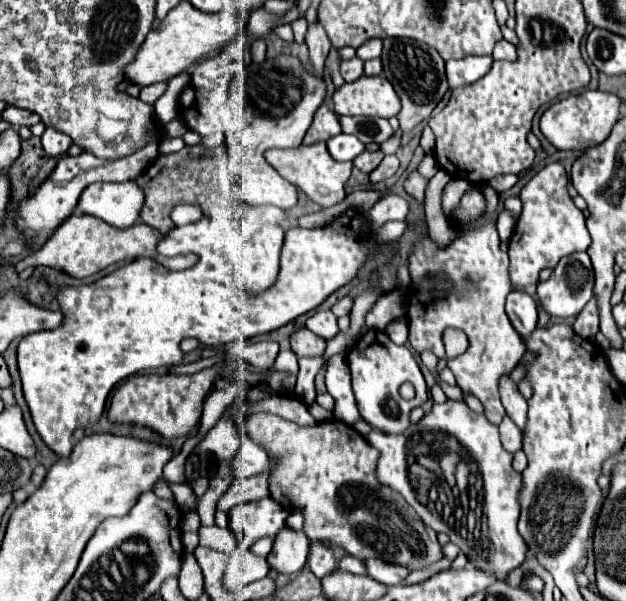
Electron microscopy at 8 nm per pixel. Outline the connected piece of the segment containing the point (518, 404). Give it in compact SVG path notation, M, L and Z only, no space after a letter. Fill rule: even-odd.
M508 376L502 378L502 382L500 382L500 398L502 398L502 404L506 408L506 414L524 432L526 420L528 420L528 414L526 414L528 406L526 406L526 400L522 398L522 394L518 392L518 386Z

